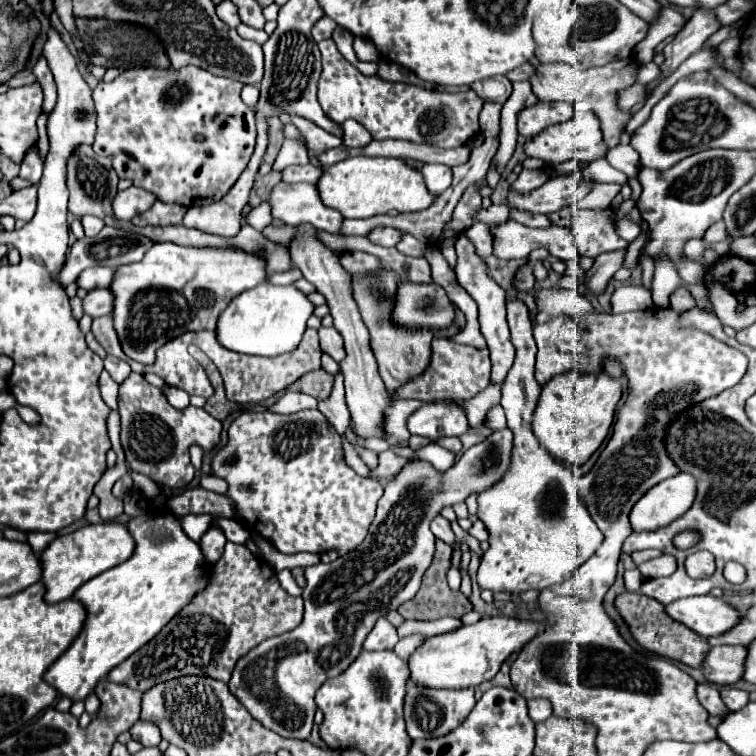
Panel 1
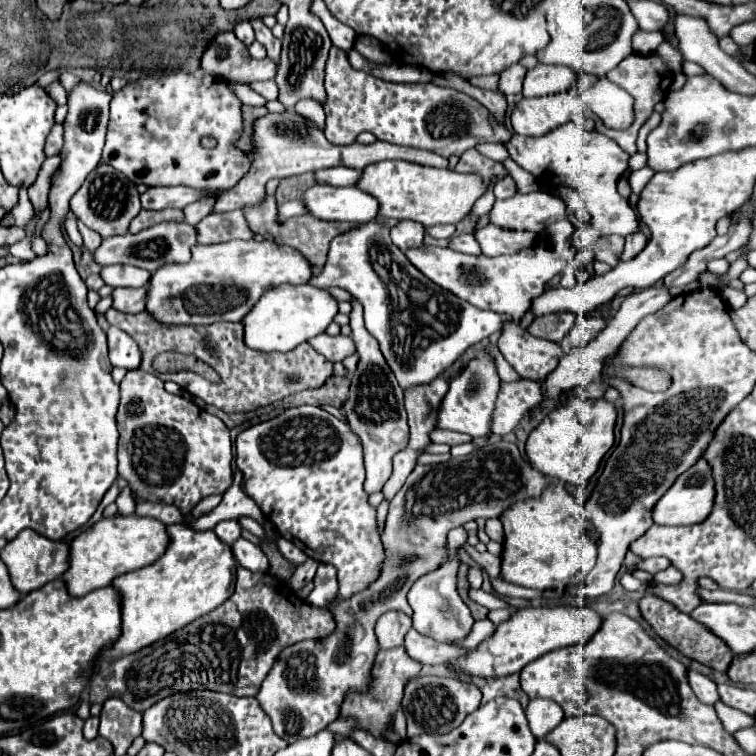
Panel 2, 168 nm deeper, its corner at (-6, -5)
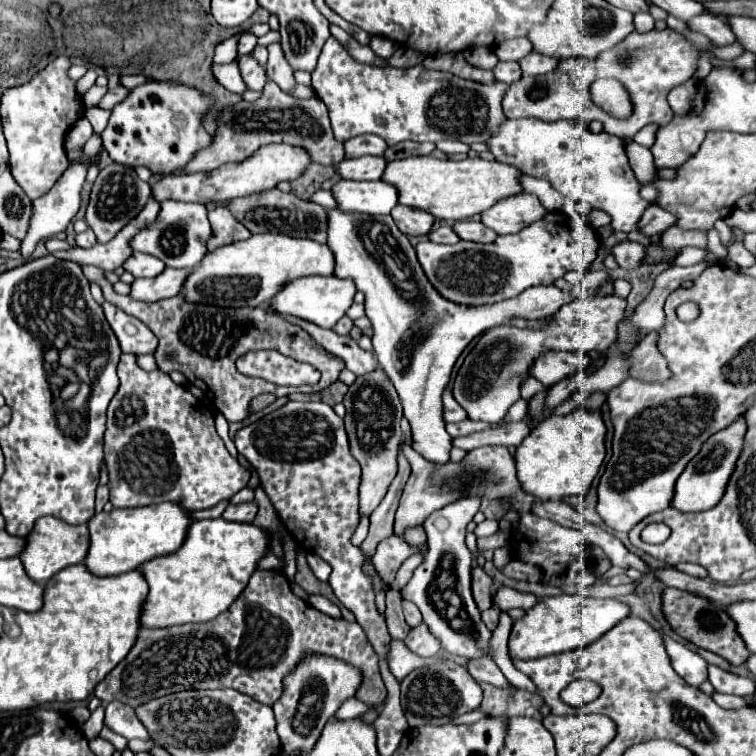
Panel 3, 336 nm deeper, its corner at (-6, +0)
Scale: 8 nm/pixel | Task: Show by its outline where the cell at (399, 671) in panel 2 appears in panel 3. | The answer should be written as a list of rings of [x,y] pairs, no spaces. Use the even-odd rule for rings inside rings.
[[[424,622],[416,628],[412,628],[404,642],[412,652],[416,652],[422,658],[432,658],[442,650],[442,646],[438,644],[438,638],[430,632],[430,628],[426,628]]]

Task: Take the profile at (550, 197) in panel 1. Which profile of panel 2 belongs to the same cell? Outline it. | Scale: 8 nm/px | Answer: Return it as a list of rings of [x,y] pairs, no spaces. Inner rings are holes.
[[[546,191],[516,193],[510,199],[496,201],[490,211],[490,223],[506,229],[540,233],[544,227],[564,219],[568,213],[566,203]]]

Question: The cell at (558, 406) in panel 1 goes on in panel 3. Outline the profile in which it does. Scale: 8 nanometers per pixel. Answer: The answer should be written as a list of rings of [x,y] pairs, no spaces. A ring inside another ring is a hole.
[[[574,410],[568,416],[550,416],[534,428],[516,448],[516,472],[522,490],[538,500],[562,500],[566,496],[582,496],[606,456],[606,426],[600,412]]]

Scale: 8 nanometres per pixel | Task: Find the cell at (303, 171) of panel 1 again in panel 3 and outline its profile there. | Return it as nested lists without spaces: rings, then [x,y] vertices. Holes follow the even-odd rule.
[[[362,156],[354,160],[342,160],[336,172],[346,180],[380,180],[386,168],[384,156]]]

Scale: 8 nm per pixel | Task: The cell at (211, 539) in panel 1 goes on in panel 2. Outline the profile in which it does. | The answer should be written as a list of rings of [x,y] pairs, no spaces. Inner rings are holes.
[[[230,519],[230,521],[220,521],[220,523],[216,525],[214,533],[220,537],[222,543],[232,545],[232,543],[240,537],[240,525],[238,525],[238,521],[234,521],[234,519]]]

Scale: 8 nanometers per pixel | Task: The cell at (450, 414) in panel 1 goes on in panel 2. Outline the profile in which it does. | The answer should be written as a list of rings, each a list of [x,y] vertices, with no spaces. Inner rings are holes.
[[[482,351],[478,355],[478,361],[476,359],[470,361],[468,369],[464,369],[460,373],[460,377],[456,377],[450,383],[450,389],[448,389],[446,397],[442,399],[442,413],[438,413],[438,427],[436,429],[466,433],[466,435],[470,435],[474,439],[488,435],[498,385],[500,385],[500,379],[498,379],[496,367],[494,367],[488,351]]]

